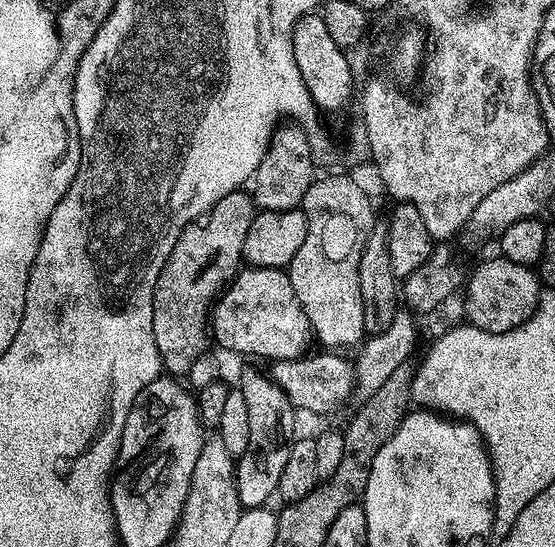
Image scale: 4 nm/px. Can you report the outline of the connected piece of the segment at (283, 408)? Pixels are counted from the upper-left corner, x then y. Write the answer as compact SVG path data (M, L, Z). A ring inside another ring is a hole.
M247 372L243 381L237 384L237 391L245 398L245 406L249 406L249 446L245 454L237 457L235 466L235 485L239 495L239 503L244 509L261 508L268 503L270 496L274 497L279 490L281 482L281 469L285 467L285 461L289 458L289 450L292 446L293 435L291 431L295 428L295 415L297 409L289 402L289 398L283 393L278 383L259 372Z

